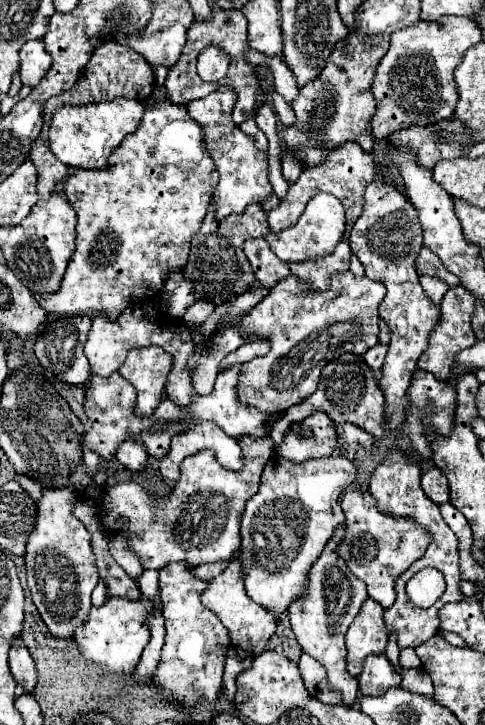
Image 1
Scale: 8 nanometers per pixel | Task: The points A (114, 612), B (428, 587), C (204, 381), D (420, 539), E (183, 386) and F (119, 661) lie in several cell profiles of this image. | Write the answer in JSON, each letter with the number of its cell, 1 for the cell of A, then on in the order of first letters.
{"A":1,"B":2,"C":3,"D":4,"E":5,"F":1}

